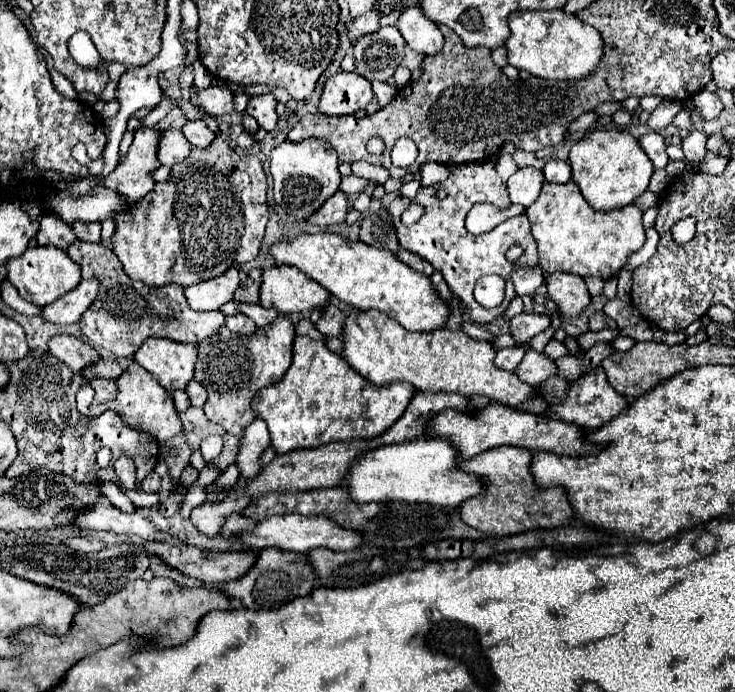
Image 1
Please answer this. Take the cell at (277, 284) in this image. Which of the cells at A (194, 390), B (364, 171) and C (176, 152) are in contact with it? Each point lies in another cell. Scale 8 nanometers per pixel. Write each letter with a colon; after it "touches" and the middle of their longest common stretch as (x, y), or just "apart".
A: apart
B: apart
C: apart

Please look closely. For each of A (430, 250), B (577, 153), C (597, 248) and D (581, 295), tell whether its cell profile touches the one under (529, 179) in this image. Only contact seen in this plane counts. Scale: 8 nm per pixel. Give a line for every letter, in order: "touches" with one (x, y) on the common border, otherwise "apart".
A: touches (508, 193)
B: apart
C: touches (537, 197)
D: apart

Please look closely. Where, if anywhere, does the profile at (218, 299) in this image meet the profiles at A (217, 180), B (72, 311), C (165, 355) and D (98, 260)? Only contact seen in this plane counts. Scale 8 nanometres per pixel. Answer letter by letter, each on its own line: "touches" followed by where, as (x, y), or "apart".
A: touches (209, 279)
B: apart
C: apart
D: touches (193, 309)

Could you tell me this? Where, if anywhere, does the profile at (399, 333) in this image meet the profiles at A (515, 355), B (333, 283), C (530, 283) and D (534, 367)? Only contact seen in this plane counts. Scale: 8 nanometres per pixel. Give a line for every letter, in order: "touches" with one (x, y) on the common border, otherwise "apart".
A: touches (499, 367)
B: touches (398, 322)
C: apart
D: touches (524, 381)

